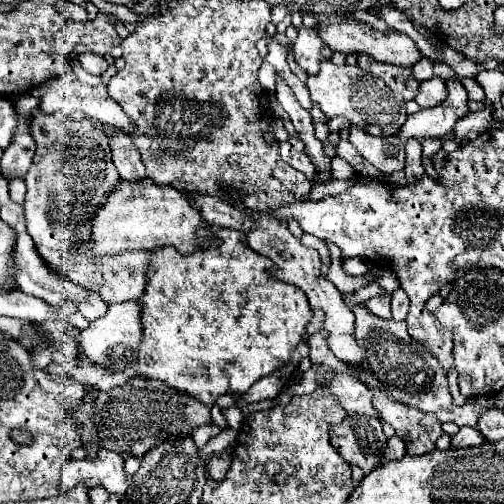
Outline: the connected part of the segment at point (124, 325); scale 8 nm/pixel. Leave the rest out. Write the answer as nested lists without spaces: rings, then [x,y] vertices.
[[[121,302],[121,304],[111,304],[107,314],[91,322],[79,336],[79,350],[85,354],[91,362],[109,368],[113,372],[127,368],[129,364],[137,362],[135,350],[141,340],[141,324],[139,324],[139,302]]]

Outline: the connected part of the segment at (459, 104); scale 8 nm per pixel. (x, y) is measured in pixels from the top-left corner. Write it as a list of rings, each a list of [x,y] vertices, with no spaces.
[[[451,78],[445,84],[447,84],[445,102],[433,108],[423,108],[417,114],[409,116],[399,132],[401,142],[407,142],[409,138],[417,138],[419,142],[423,142],[425,138],[439,138],[443,134],[449,134],[455,122],[469,112],[467,92],[459,78]]]

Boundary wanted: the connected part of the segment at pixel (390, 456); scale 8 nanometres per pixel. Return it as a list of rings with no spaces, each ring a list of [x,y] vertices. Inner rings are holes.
[[[393,436],[387,440],[387,450],[385,450],[385,460],[397,460],[405,456],[405,444],[401,442],[401,438]]]

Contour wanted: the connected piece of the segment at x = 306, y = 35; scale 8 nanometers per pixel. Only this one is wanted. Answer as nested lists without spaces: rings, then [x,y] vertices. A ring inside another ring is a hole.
[[[302,26],[298,29],[298,36],[292,44],[295,62],[307,72],[307,74],[317,74],[319,64],[323,60],[329,60],[333,50],[324,42],[321,42],[319,34],[315,29]]]

